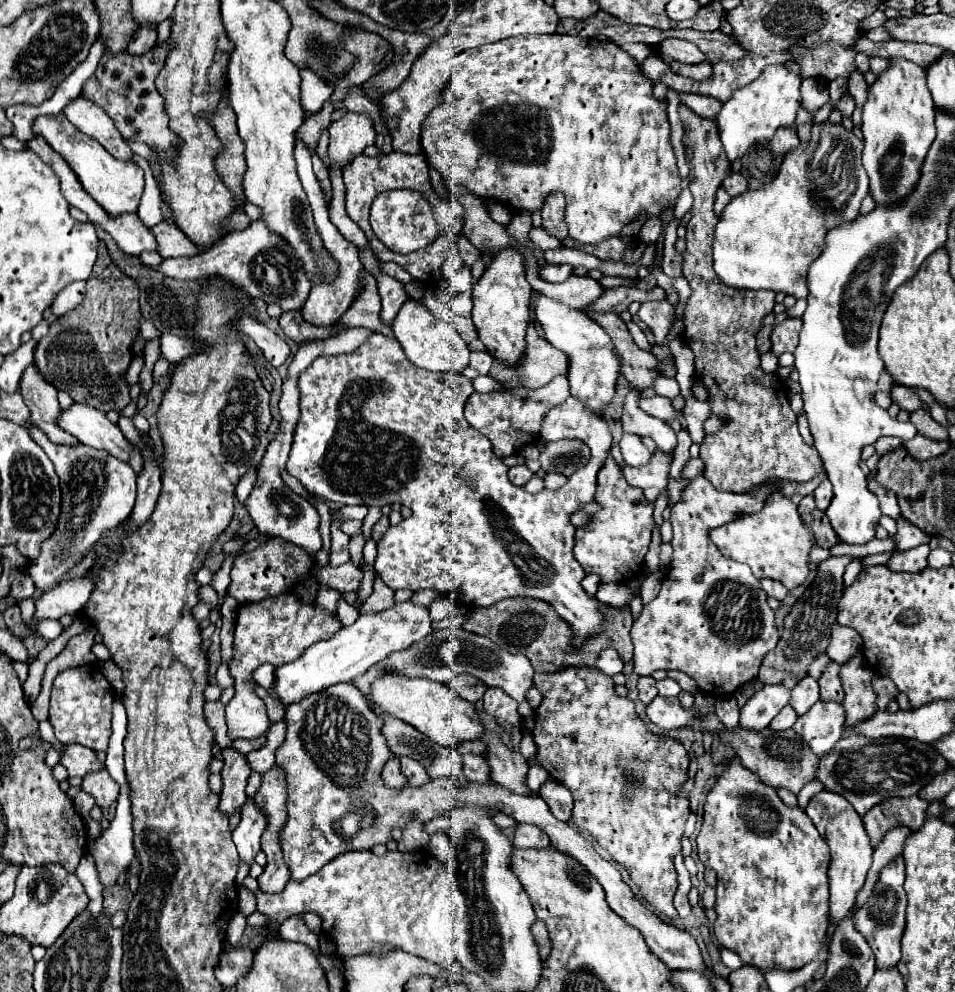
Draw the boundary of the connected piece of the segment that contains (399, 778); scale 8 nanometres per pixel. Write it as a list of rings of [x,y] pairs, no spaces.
[[[391,756],[387,760],[387,766],[383,766],[383,772],[381,772],[381,778],[383,778],[383,784],[389,786],[389,788],[405,788],[407,786],[407,780],[403,778],[401,770],[399,770],[399,760],[395,756]]]

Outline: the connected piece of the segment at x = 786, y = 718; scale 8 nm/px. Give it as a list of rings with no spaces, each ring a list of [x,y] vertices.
[[[785,706],[783,712],[779,712],[779,714],[775,716],[775,720],[771,720],[771,726],[769,726],[769,728],[775,730],[775,732],[781,732],[781,730],[791,728],[791,726],[795,724],[795,720],[797,720],[795,710],[793,710],[791,706]]]

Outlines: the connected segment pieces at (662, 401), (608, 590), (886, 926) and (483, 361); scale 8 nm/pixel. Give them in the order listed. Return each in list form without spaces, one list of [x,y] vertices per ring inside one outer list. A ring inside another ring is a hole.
[[[653,396],[653,398],[641,398],[639,408],[643,408],[647,414],[667,420],[667,418],[683,418],[683,412],[675,412],[669,398],[663,396]]]
[[[601,584],[595,598],[607,606],[627,608],[629,602],[635,598],[635,592],[625,584]]]
[[[899,856],[891,862],[891,866],[883,868],[883,874],[879,874],[879,882],[875,884],[871,898],[855,912],[855,930],[859,930],[867,938],[867,944],[875,954],[877,970],[897,966],[901,958],[901,934],[905,930],[905,908],[907,908],[903,882],[905,882],[905,864],[903,858]]]
[[[471,352],[469,366],[475,368],[479,374],[489,374],[491,362],[493,362],[493,358],[491,358],[487,352]]]

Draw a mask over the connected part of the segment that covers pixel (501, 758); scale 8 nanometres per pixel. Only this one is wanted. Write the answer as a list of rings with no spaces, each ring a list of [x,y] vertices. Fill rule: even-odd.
[[[483,732],[481,740],[491,746],[487,752],[491,780],[497,786],[511,790],[513,794],[531,794],[525,778],[529,770],[527,758],[521,752],[511,752],[495,732]]]

